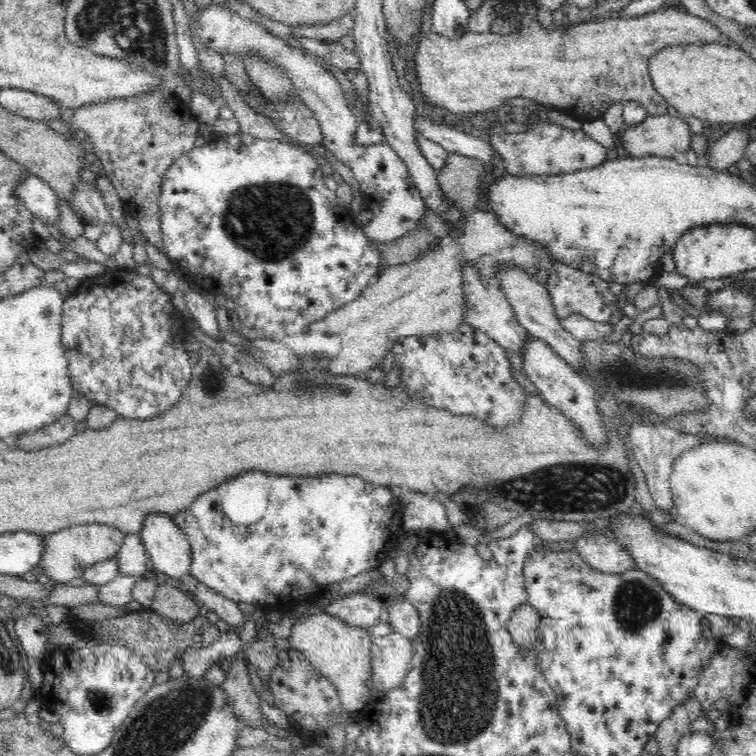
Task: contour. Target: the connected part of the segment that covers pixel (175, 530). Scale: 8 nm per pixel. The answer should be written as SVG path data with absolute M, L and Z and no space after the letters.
M151 513L139 534L155 570L173 580L180 580L190 573L193 560L191 545L173 518L162 513Z

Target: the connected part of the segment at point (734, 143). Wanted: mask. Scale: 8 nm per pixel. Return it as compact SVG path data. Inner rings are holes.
M748 125L746 129L737 126L727 134L720 136L718 140L710 141L707 153L698 156L697 165L711 168L716 172L726 171L732 164L736 165L744 158L744 151L753 135L752 125Z

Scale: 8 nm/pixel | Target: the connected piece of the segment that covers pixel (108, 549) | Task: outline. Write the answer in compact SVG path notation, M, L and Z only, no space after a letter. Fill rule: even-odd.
M82 524L45 535L44 556L38 567L51 580L51 585L56 582L68 582L74 578L83 578L84 570L89 566L104 560L116 557L124 544L126 532L118 531L106 524Z

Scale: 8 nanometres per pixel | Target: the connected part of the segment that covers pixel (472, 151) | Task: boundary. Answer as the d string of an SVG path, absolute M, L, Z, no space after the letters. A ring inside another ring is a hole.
M414 114L414 128L417 132L436 142L448 153L458 153L462 156L477 158L487 168L497 160L496 152L484 135L460 132L443 123L436 123L430 117Z

